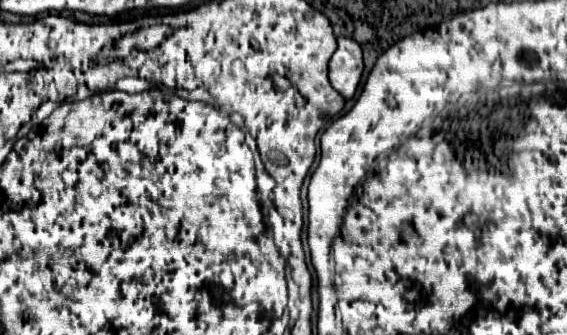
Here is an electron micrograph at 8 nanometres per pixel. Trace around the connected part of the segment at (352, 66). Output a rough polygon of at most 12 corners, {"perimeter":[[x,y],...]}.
{"perimeter":[[338,39],[330,59],[332,87],[350,99],[364,71],[354,39]]}

